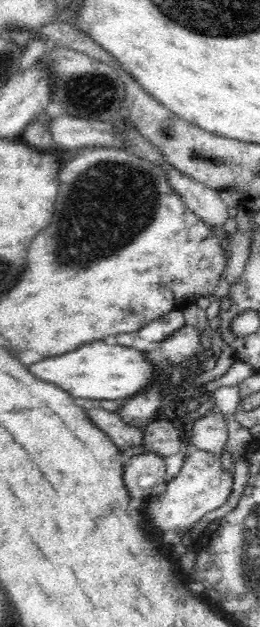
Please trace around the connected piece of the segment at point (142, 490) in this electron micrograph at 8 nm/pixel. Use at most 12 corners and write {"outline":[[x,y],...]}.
{"outline":[[137,454],[123,465],[131,499],[148,497],[166,477],[160,454]]}

